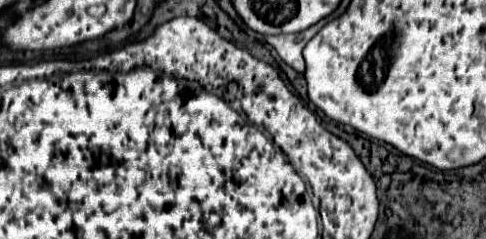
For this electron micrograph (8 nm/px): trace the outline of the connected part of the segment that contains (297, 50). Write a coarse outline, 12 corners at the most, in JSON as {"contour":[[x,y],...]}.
{"contour":[[325,20],[305,32],[267,36],[281,60],[297,72],[305,70],[303,46]]}

